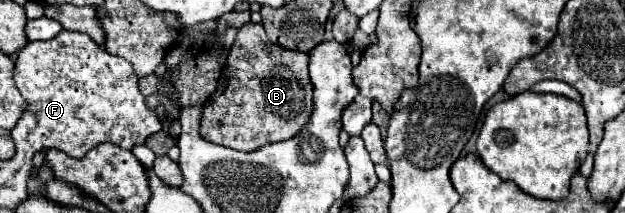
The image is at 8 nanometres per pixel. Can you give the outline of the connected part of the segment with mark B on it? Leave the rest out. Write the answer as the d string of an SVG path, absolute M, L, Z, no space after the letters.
M249 22L241 26L217 90L203 104L201 136L213 144L241 152L253 152L265 144L293 138L313 110L307 64L309 56L305 52L285 50L269 42L261 24Z

